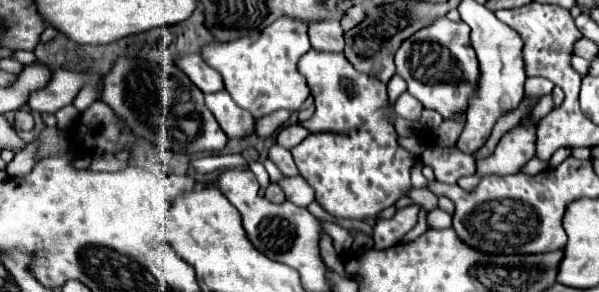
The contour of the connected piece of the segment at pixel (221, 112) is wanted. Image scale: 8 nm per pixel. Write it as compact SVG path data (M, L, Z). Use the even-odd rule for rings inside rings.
M226 90L208 94L206 108L214 114L216 122L228 138L246 138L254 134L254 118L250 116L250 112L238 108L238 104L234 104L232 96Z

